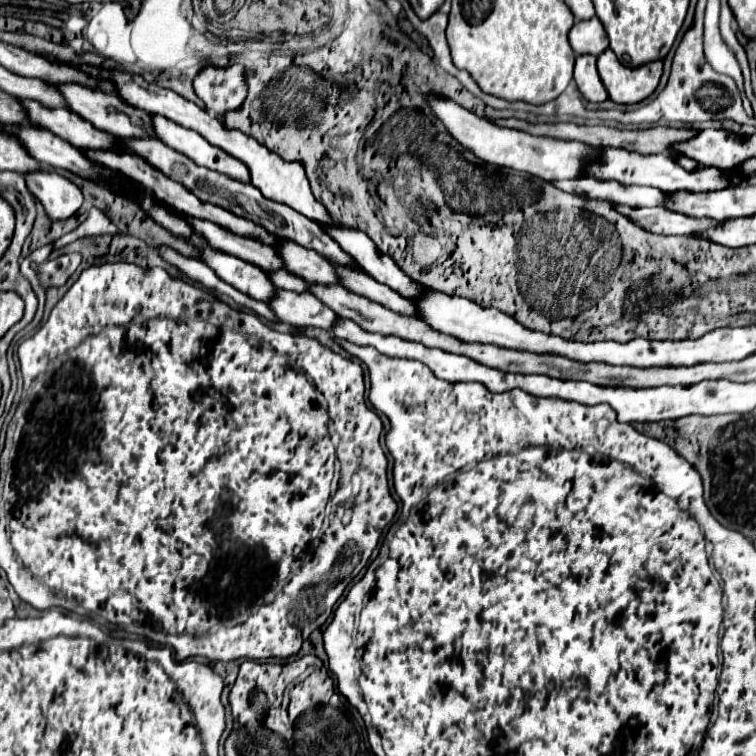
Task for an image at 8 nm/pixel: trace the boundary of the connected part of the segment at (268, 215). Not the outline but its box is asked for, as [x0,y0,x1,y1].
[124,138,360,270]

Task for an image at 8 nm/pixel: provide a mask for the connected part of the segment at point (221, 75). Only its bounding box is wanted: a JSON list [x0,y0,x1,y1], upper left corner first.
[194,64,248,120]

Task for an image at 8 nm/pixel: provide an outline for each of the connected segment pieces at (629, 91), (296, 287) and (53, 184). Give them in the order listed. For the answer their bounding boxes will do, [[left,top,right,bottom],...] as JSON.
[[598,50,662,104],[270,270,308,292],[24,172,82,220]]

